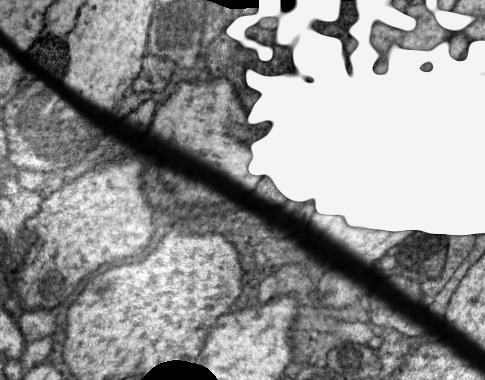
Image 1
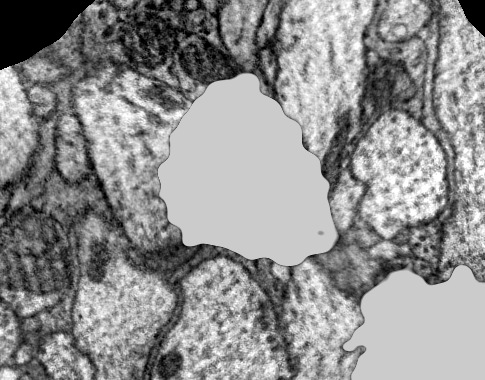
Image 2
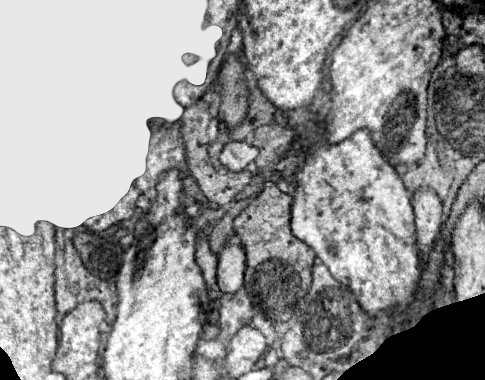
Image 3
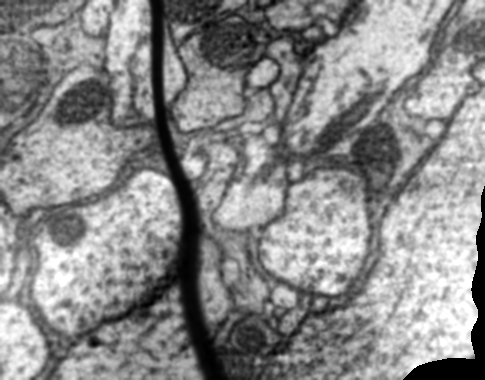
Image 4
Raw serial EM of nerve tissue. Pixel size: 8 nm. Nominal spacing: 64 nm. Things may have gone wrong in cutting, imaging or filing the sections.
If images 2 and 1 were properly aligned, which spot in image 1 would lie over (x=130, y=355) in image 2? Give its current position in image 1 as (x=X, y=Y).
(x=80, y=256)

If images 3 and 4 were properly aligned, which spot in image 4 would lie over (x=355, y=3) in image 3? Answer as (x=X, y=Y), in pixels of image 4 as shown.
(x=60, y=220)

